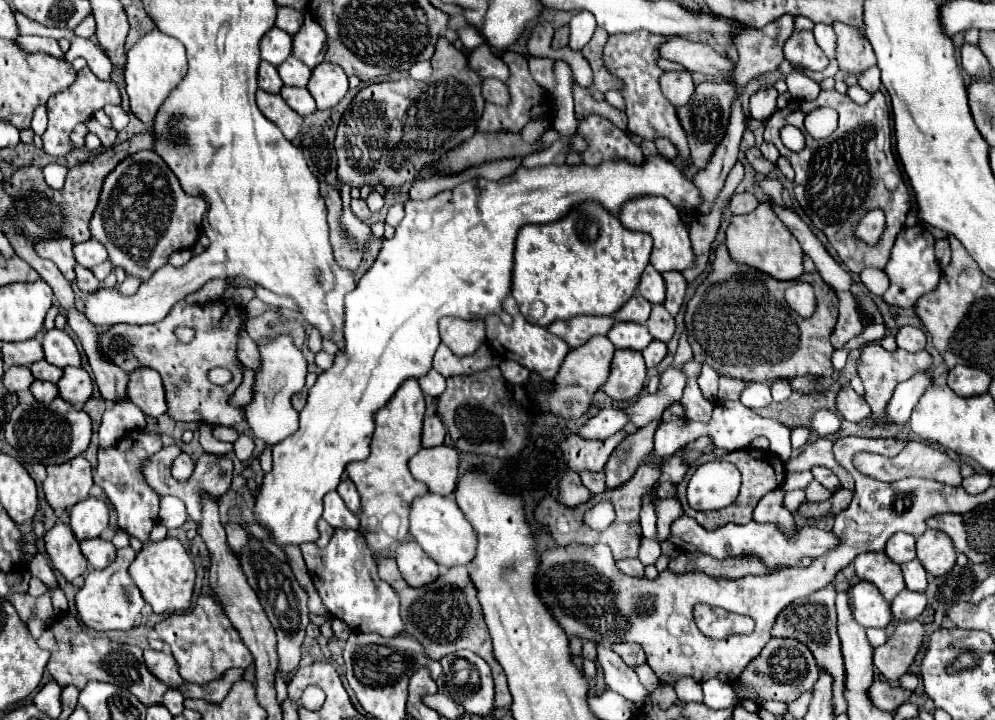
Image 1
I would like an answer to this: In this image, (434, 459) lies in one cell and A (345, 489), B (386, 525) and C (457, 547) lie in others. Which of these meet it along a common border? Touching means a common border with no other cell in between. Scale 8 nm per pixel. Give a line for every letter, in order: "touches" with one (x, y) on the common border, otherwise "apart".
A: apart
B: touches (411, 472)
C: touches (439, 494)

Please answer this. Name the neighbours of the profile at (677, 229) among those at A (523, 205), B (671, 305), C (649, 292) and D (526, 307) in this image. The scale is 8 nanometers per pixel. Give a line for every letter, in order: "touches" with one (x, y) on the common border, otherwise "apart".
A: touches (649, 196)
B: touches (672, 270)
C: touches (655, 268)
D: touches (638, 231)

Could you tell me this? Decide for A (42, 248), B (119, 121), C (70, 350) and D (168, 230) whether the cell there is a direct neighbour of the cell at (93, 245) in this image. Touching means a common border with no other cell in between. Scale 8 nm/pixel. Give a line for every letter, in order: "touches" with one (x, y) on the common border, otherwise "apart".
A: touches (73, 254)
B: apart
C: apart
D: touches (103, 246)

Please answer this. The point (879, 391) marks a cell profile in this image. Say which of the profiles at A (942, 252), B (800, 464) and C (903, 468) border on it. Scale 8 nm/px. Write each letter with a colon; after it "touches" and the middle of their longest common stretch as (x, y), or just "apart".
A: apart
B: apart
C: apart

